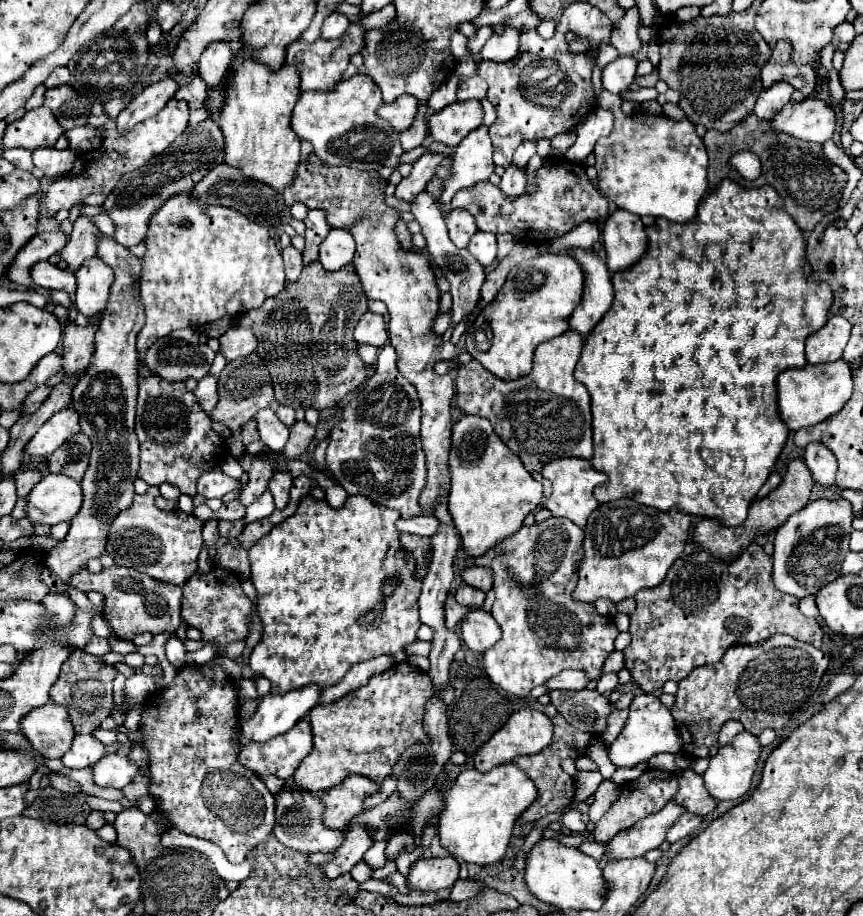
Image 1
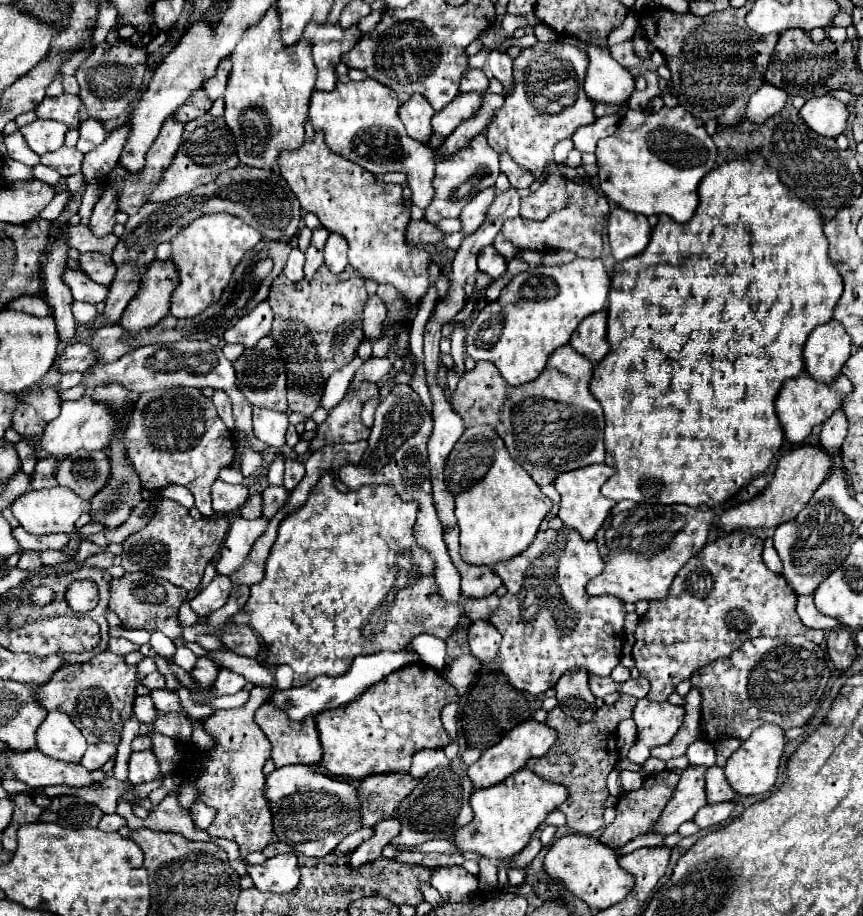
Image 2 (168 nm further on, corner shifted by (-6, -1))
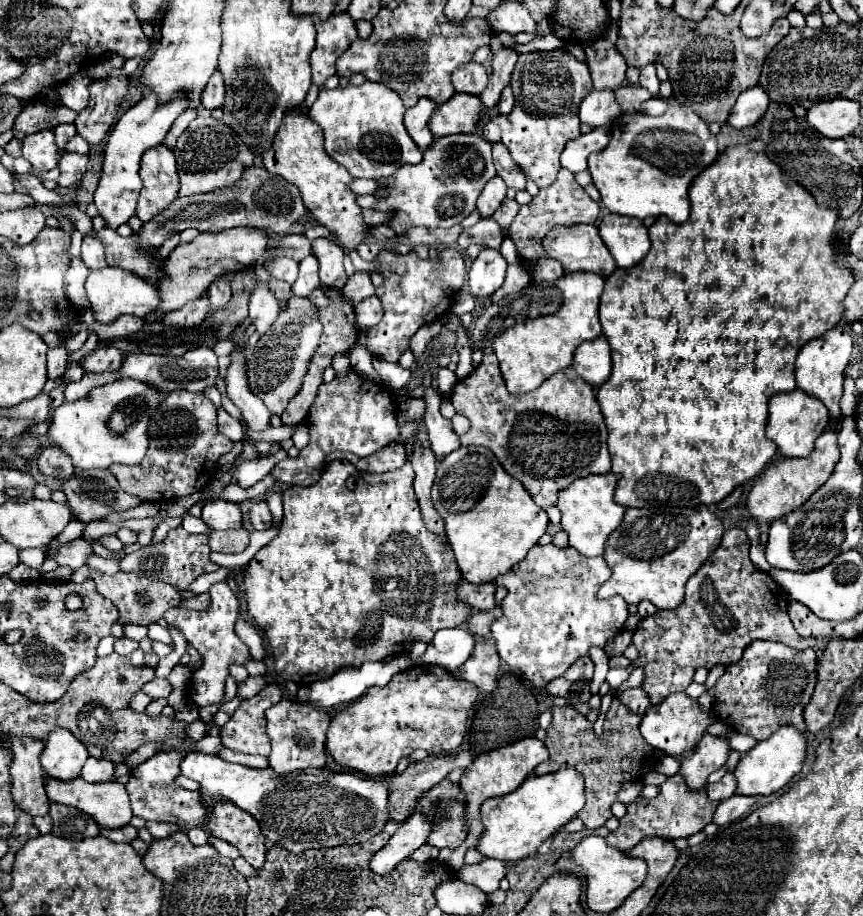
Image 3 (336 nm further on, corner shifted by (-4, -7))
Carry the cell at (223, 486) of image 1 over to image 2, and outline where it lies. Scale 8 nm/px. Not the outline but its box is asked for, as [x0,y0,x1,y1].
[211,481,249,513]

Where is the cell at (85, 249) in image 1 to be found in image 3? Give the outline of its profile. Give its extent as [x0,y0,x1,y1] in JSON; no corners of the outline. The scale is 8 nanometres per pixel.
[93,93,185,229]

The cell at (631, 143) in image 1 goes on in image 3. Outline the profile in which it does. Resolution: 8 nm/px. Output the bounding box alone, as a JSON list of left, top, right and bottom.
[589,105,717,225]

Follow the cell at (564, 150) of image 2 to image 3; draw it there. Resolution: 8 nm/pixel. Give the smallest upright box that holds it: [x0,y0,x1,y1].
[509,169,599,283]

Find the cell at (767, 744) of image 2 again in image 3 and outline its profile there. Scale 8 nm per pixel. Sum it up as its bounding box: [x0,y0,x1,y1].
[737,725,807,795]

